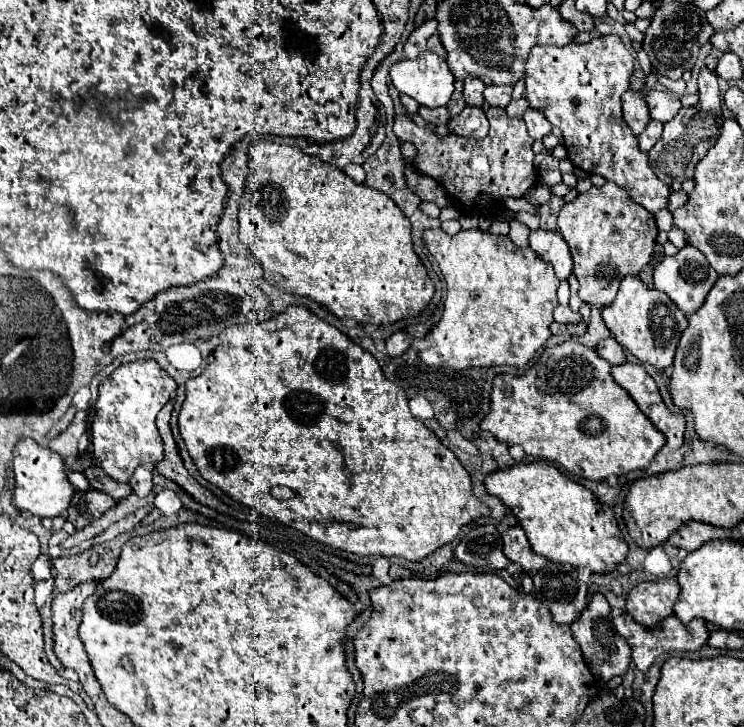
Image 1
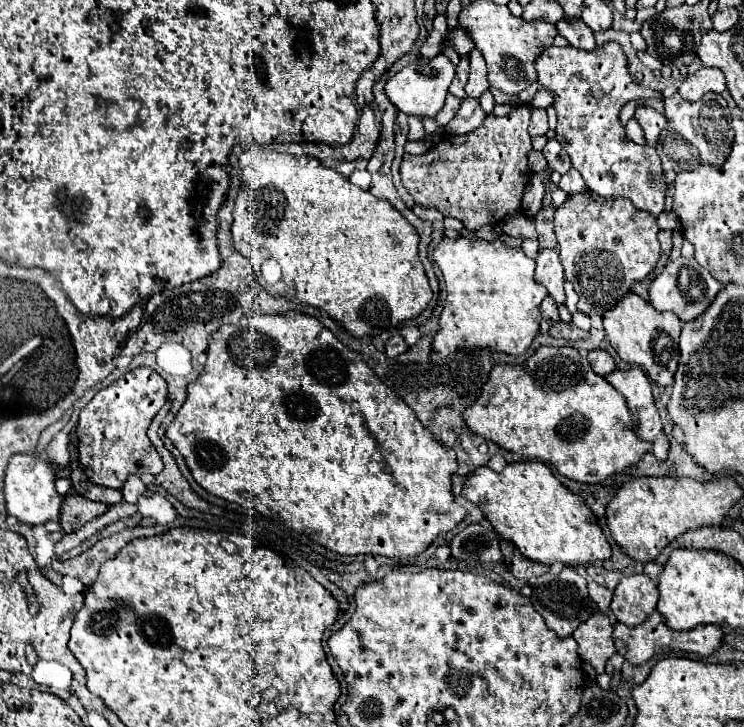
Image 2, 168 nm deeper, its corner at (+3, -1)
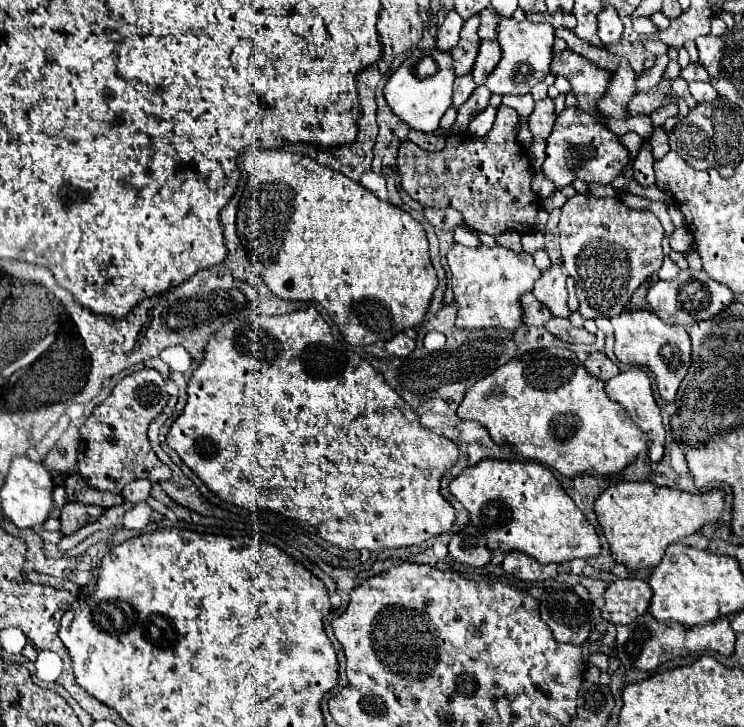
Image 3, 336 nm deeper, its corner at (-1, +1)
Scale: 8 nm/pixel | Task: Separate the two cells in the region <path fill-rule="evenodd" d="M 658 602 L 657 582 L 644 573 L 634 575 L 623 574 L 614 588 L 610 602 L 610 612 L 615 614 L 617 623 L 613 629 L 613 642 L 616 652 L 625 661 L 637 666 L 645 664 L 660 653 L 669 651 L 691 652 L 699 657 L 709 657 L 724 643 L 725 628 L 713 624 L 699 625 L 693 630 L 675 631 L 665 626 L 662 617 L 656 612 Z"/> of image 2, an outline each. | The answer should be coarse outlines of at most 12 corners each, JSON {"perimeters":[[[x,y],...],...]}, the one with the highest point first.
{"perimeters":[[[623,574],[610,612],[637,626],[656,611],[657,582]],[[653,611],[616,623],[616,652],[637,666],[669,651],[709,657],[724,643],[713,624],[670,630]]]}

